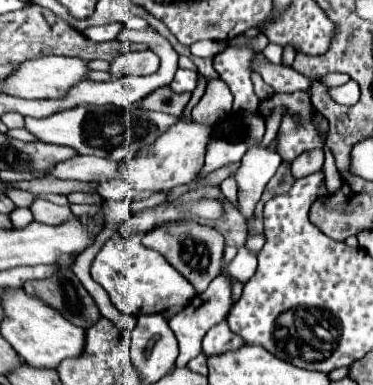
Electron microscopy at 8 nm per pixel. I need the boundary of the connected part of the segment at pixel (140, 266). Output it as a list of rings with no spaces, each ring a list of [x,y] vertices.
[[[114,234],[92,260],[90,274],[94,282],[98,282],[108,292],[112,304],[120,312],[132,316],[158,314],[172,306],[186,306],[196,296],[194,286],[178,270],[174,270],[164,260],[164,256],[160,256],[160,252],[140,244],[140,236],[126,240],[120,234]]]

